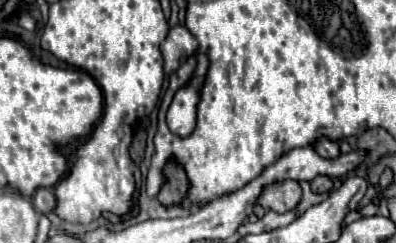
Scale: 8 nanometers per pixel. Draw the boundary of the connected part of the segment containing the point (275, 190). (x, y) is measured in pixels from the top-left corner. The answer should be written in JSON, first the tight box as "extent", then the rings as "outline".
{"extent":[259,180,301,214],"outline":[[[285,180],[279,184],[267,186],[259,198],[259,204],[265,210],[273,210],[279,214],[293,210],[299,202],[301,202],[301,186],[295,180]]]}

